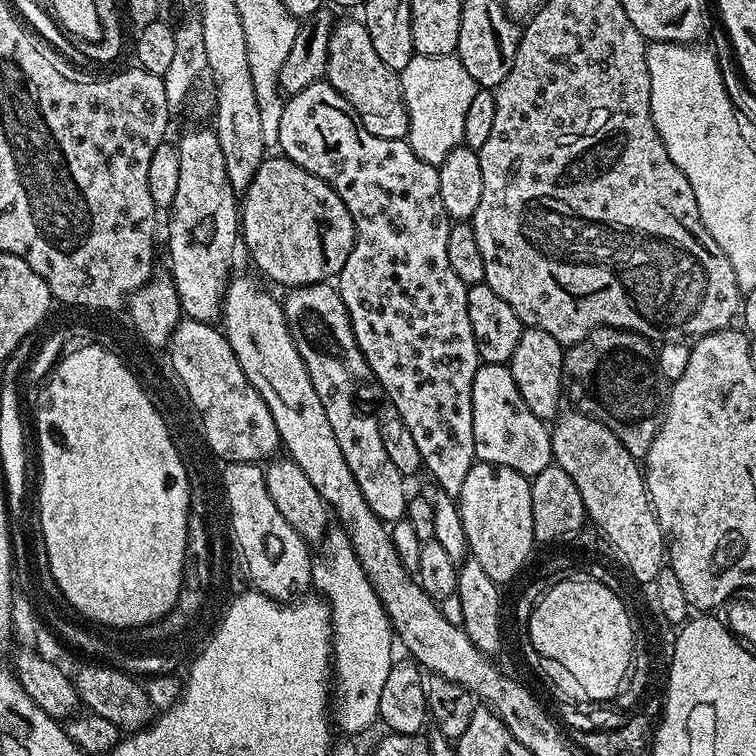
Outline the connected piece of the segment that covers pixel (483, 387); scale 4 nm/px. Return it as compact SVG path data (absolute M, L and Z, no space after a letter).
M481 363L474 374L472 425L477 461L510 466L510 470L518 470L529 478L537 476L553 463L549 425L530 414L530 406L522 402L522 394L518 394L514 374L510 374L507 364Z

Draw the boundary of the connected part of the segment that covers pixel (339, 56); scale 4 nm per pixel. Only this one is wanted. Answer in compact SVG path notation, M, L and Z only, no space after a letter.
M359 19L344 20L341 24L339 21L333 27L330 34L326 83L334 86L334 90L338 90L338 94L342 94L342 98L346 98L346 102L350 102L350 106L356 111L356 117L362 122L362 126L366 126L366 130L370 130L370 134L374 134L374 138L402 140L407 137L408 111L404 105L400 73L395 72L390 66L386 66L386 62L382 62L382 58L378 58L377 52L374 51L374 42L370 42L370 34Z

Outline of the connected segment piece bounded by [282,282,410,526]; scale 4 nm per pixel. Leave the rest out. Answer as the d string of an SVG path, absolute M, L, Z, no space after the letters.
M328 282L289 288L286 295L288 297L283 297L282 303L288 329L294 338L294 346L298 346L298 354L302 354L302 362L306 362L310 382L314 382L314 390L318 390L318 398L322 398L322 410L326 410L326 418L330 418L330 430L334 430L338 446L342 446L342 458L346 458L346 466L350 466L350 474L354 474L354 482L358 482L358 490L362 490L366 506L370 506L370 510L374 510L376 517L383 520L385 525L391 526L397 520L405 519L410 492L404 489L406 477L394 466L393 460L382 446L377 409L374 406L372 408L376 392L378 396L376 376L370 370L362 350L358 350L358 342L350 326L350 314L342 302L339 291Z

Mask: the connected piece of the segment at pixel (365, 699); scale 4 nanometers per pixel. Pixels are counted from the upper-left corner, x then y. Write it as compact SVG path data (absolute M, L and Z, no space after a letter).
M329 525L321 550L313 557L313 589L323 596L331 610L334 707L332 716L345 735L355 736L366 731L379 721L379 699L382 698L383 685L395 663L396 654L392 652L394 633L385 608L377 592L372 588L368 575L358 562L352 541L343 525Z

